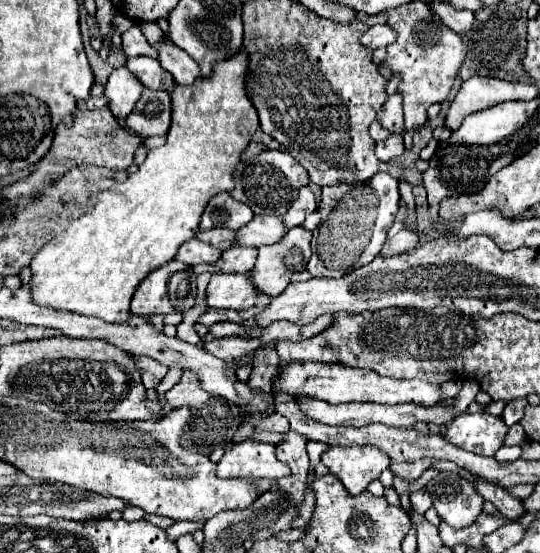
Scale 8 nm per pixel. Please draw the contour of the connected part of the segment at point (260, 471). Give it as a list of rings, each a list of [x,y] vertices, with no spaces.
[[[242,441],[228,447],[216,463],[220,479],[278,479],[290,469],[274,455],[274,445],[262,441]]]

